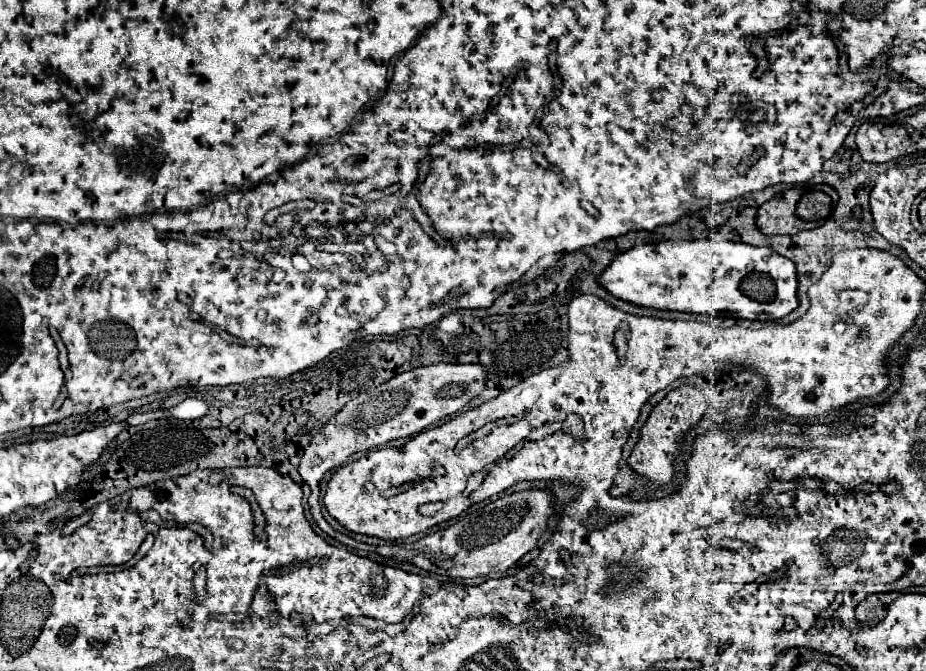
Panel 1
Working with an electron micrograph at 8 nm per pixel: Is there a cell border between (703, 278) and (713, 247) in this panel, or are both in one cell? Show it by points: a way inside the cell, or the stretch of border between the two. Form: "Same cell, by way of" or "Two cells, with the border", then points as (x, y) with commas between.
Same cell, by way of (709, 255)

